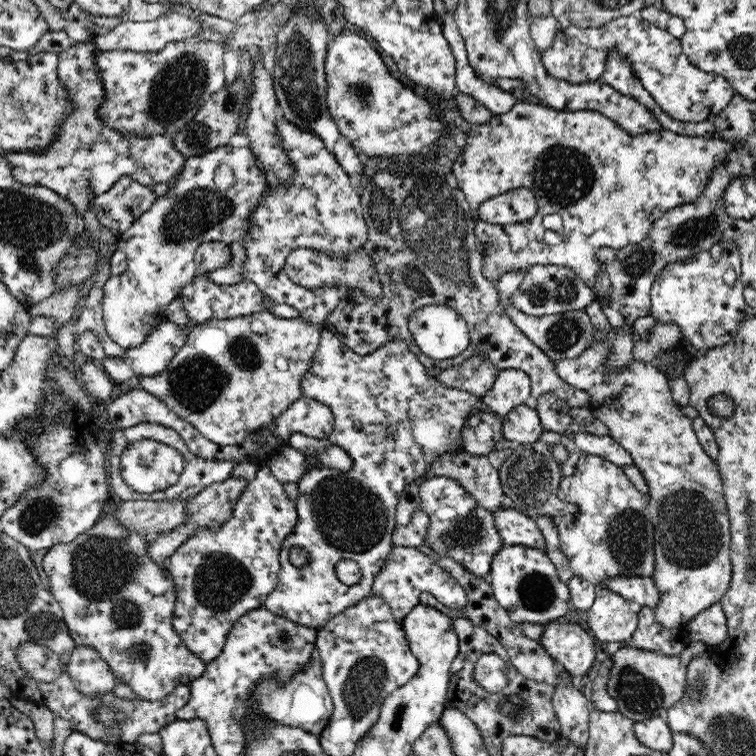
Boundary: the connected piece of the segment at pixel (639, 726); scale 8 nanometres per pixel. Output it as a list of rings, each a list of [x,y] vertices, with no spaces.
[[[659,717],[636,722],[633,728],[636,739],[652,751],[668,753],[674,746],[673,732],[668,722]]]

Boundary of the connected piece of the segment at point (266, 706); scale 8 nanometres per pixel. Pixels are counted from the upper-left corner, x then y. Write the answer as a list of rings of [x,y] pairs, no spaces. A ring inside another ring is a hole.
[[[317,654],[304,665],[303,671],[295,672],[290,680],[260,679],[251,698],[255,700],[258,713],[266,714],[268,719],[276,721],[278,725],[300,728],[316,736],[328,726],[334,712],[333,700],[323,679],[323,666]]]

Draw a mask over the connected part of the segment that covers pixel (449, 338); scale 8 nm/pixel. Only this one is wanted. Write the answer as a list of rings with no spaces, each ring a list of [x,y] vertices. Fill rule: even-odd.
[[[426,305],[408,316],[408,331],[418,348],[435,360],[452,359],[469,345],[469,328],[464,317],[454,308],[444,305]]]

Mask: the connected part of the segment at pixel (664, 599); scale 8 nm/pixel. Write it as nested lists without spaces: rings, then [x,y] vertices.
[[[609,340],[594,342],[576,358],[554,362],[555,370],[558,377],[574,389],[590,393],[589,409],[592,415],[609,428],[611,437],[628,451],[633,464],[646,480],[649,494],[647,510],[655,530],[655,564],[651,577],[660,595],[654,608],[655,617],[666,628],[683,628],[699,612],[719,603],[731,583],[731,532],[722,477],[716,461],[704,452],[697,439],[692,419],[682,412],[681,406],[672,398],[666,375],[660,373],[652,362],[634,360],[624,371],[606,373],[610,349]]]

